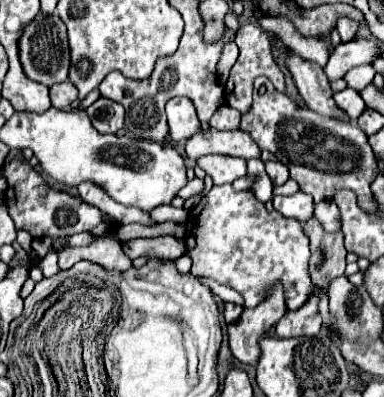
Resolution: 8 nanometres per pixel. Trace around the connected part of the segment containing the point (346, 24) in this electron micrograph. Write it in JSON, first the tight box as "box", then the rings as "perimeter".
{"box":[338,17,358,43],"perimeter":[[[342,17],[338,21],[338,31],[340,31],[340,37],[342,37],[342,43],[348,43],[356,37],[356,31],[358,31],[358,21],[350,19],[350,17]]]}

